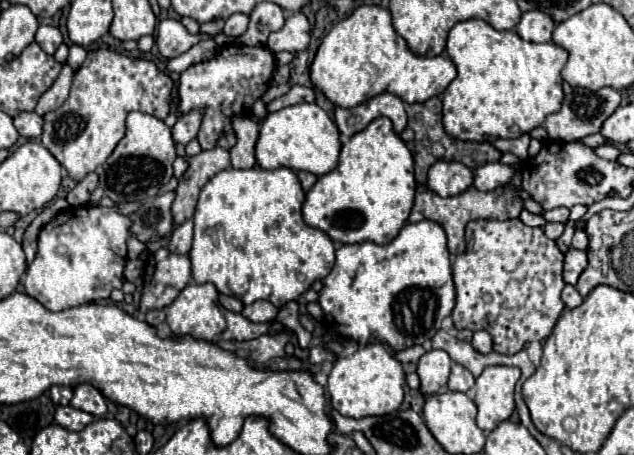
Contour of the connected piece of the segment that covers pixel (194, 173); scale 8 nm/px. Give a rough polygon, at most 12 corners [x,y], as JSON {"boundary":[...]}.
{"boundary":[[224,148],[202,150],[178,182],[174,224],[194,216],[200,190],[230,168]]}

